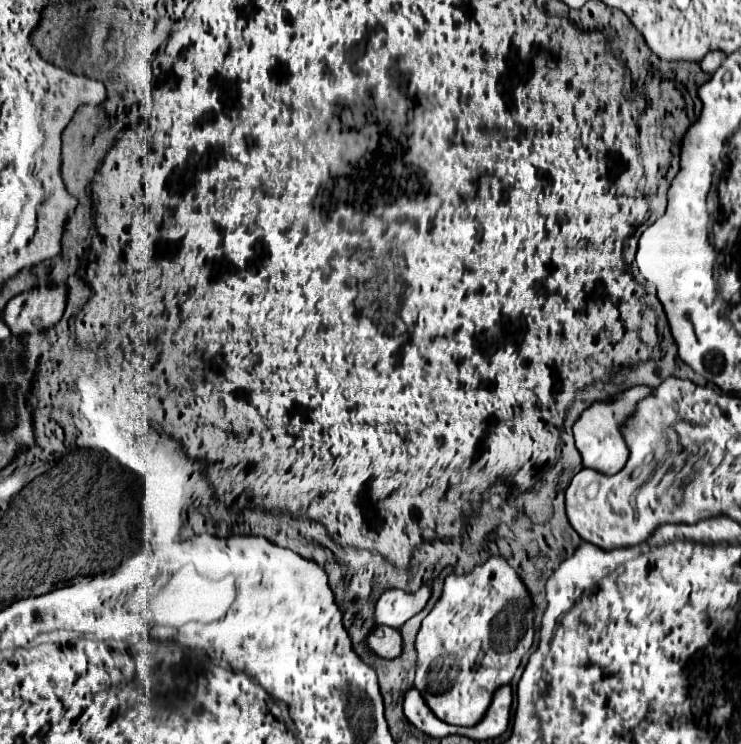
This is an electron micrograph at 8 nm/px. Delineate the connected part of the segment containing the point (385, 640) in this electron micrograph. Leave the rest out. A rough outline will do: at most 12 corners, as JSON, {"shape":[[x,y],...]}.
{"shape":[[375,626],[367,646],[381,658],[401,654],[401,634]]}

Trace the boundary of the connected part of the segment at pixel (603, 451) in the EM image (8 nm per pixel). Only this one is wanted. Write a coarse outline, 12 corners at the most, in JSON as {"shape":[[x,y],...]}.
{"shape":[[649,394],[595,402],[573,426],[585,468],[617,474],[629,450],[619,426]]}

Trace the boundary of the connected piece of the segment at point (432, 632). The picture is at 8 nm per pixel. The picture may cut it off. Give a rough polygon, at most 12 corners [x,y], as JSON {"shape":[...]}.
{"shape":[[505,556],[449,574],[415,638],[415,688],[475,726],[533,646]]}

